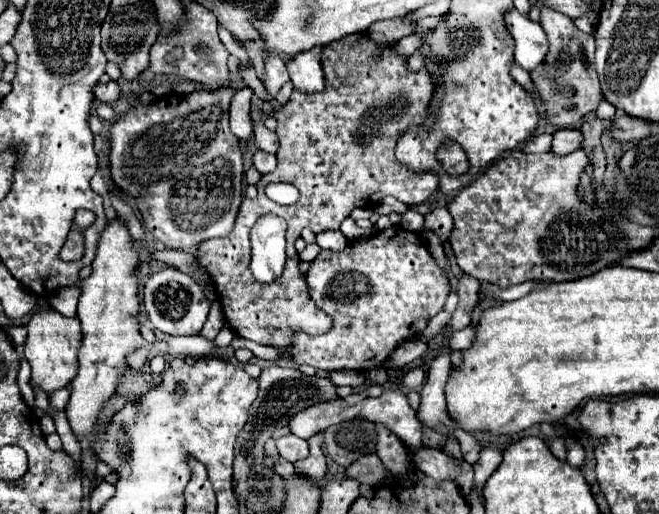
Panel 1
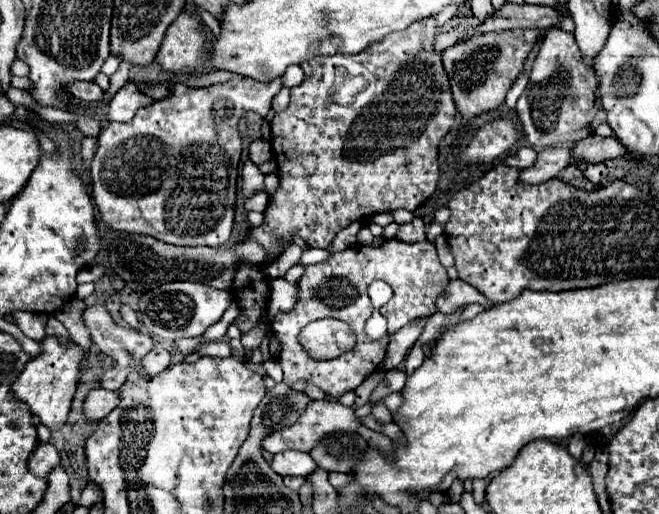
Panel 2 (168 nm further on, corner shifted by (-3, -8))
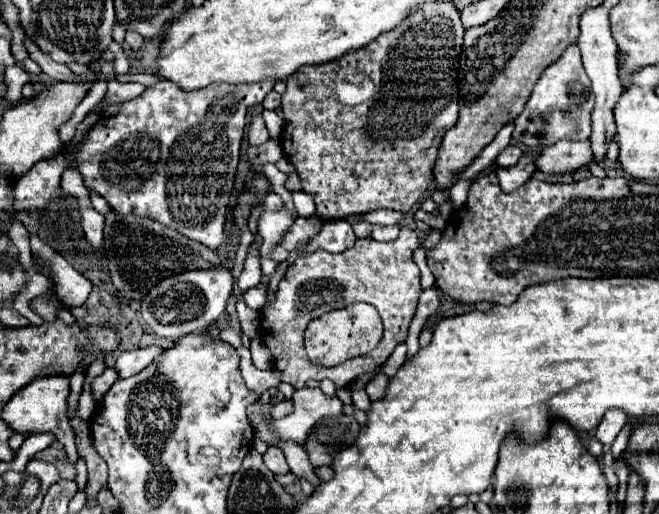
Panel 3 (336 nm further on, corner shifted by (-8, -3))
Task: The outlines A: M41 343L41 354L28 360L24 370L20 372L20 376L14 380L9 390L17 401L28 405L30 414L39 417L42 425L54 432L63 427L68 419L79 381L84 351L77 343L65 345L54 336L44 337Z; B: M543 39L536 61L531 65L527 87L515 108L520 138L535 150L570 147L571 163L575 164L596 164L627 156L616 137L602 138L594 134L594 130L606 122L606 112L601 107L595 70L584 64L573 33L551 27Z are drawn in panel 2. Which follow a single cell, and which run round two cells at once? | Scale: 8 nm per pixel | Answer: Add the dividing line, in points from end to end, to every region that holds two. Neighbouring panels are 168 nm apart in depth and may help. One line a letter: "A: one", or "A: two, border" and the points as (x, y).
A: one
B: two, border (593, 134), (589, 134), (569, 146)

